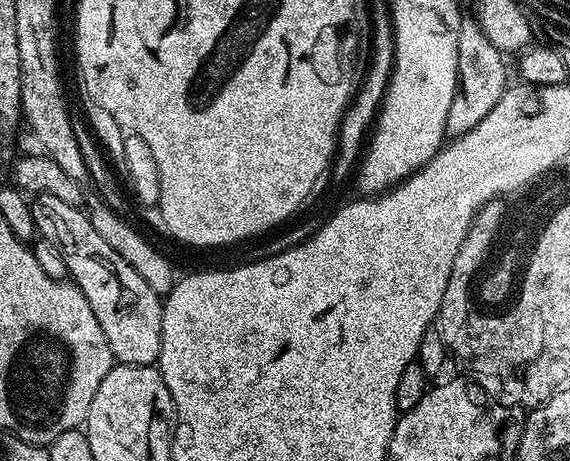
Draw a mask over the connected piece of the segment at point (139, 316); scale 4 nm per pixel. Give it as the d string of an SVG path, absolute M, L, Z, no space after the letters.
M41 193L31 202L37 234L54 243L68 268L68 277L86 295L106 343L110 343L113 358L121 365L156 365L162 347L162 315L164 306L161 294L150 291L150 283L94 231L94 223L83 208L76 208Z

